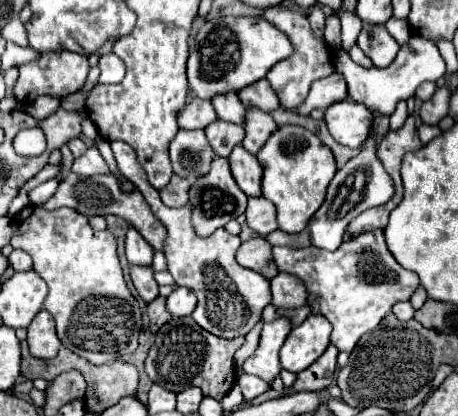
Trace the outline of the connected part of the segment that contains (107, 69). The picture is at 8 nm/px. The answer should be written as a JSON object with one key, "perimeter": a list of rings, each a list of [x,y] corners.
{"perimeter":[[[114,53],[105,54],[99,58],[99,68],[101,68],[101,76],[99,82],[109,82],[109,84],[117,84],[125,78],[126,66],[124,62]]]}

